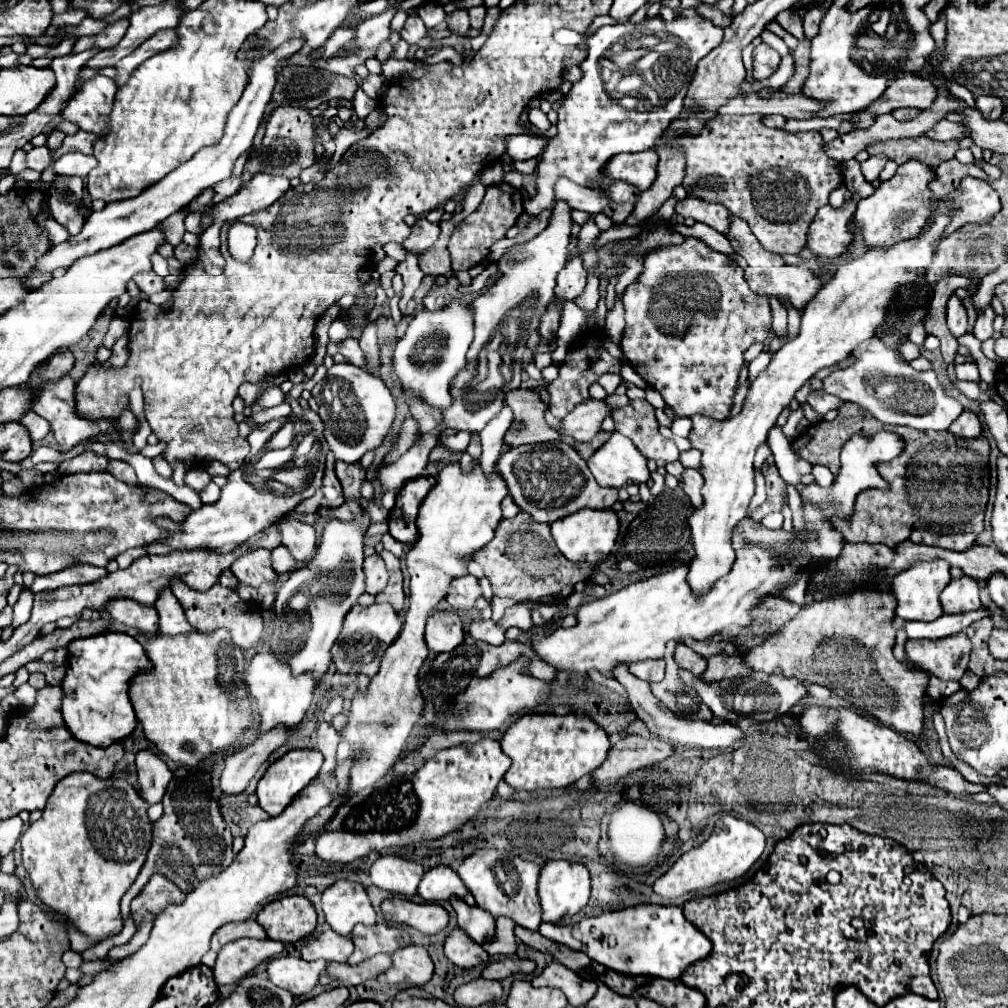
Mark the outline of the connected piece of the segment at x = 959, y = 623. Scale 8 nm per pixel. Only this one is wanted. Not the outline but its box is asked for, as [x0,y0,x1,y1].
[904,610,990,640]

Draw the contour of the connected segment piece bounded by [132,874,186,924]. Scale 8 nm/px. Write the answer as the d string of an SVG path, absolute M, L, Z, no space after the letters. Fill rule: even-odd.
M154 874L148 880L148 884L144 886L144 890L132 900L132 914L134 914L136 922L140 924L140 920L146 912L160 914L166 906L180 904L184 900L184 896L186 894L174 882L170 882L162 874Z

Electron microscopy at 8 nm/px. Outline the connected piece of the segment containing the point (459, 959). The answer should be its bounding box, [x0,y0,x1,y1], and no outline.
[444,928,490,968]

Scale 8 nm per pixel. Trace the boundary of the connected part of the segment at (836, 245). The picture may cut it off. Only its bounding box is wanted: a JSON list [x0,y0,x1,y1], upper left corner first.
[806,198,860,260]

